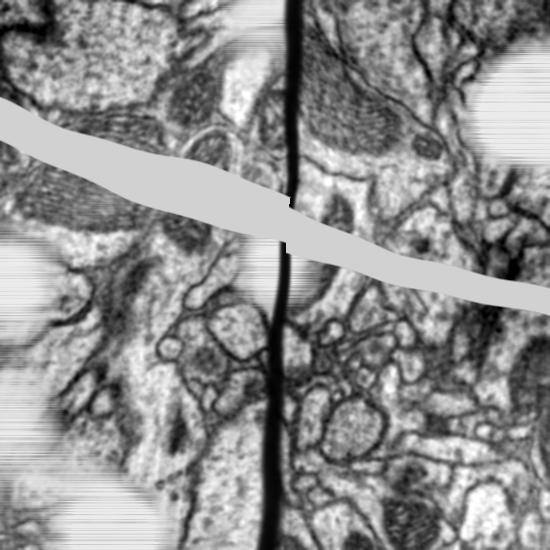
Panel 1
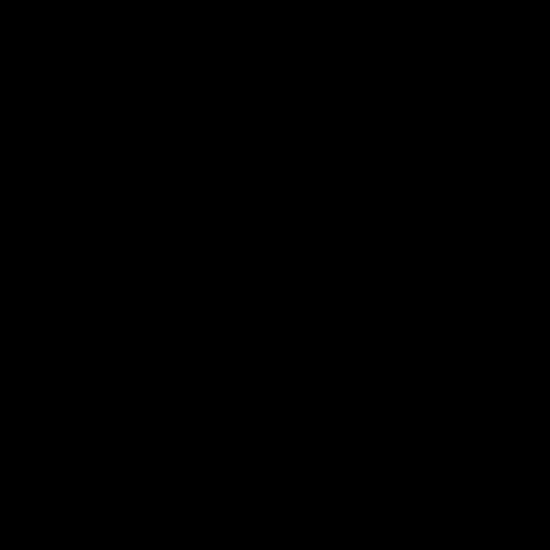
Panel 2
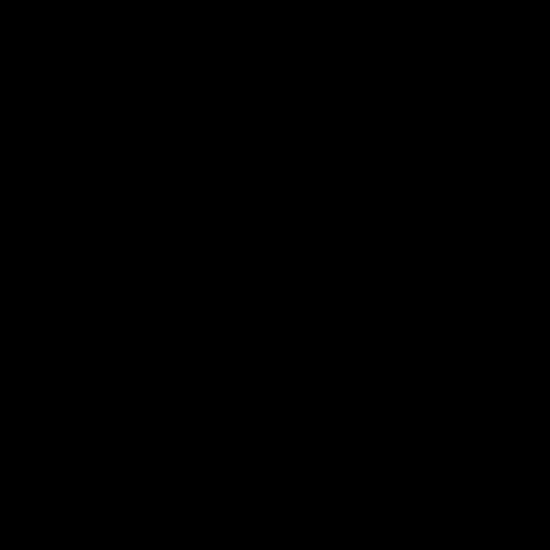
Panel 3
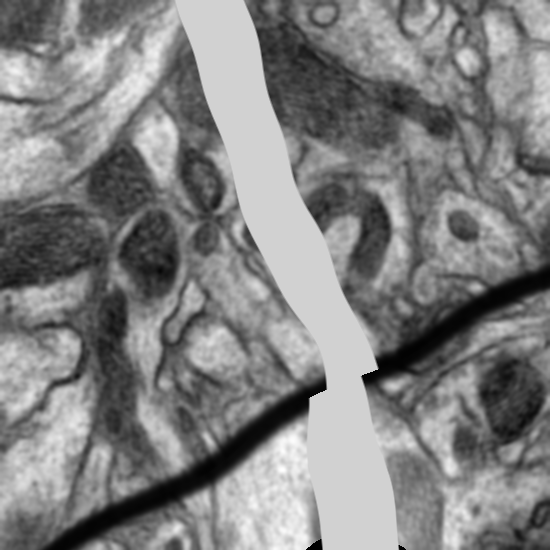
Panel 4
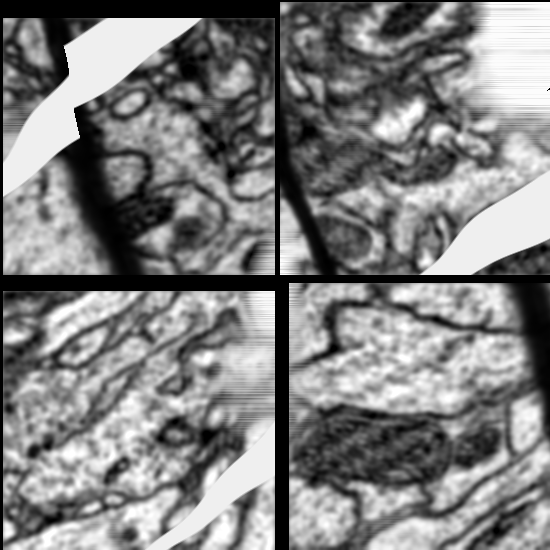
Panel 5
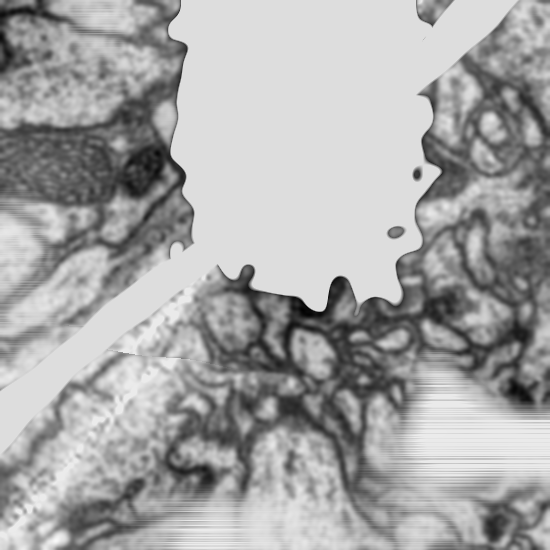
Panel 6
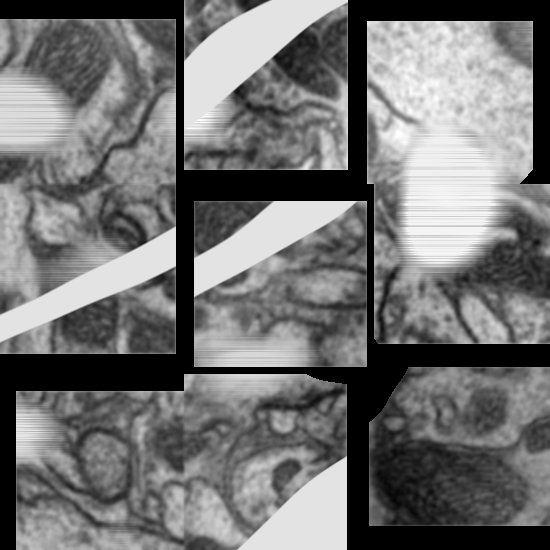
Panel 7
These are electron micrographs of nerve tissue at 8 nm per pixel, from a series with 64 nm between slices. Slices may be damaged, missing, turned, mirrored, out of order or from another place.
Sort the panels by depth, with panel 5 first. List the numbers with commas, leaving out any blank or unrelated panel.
5, 6, 1, 4, 7

